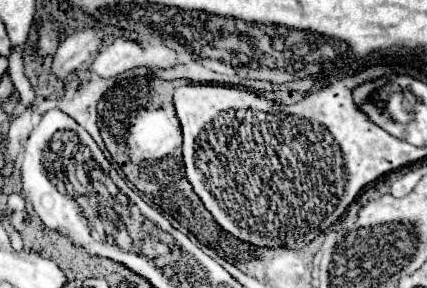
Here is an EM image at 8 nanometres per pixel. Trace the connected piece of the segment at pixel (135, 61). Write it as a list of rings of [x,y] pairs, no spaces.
[[[119,37],[115,43],[99,51],[91,63],[91,69],[101,77],[115,77],[137,67],[169,69],[177,63],[177,53],[165,45],[139,45],[131,39]]]

